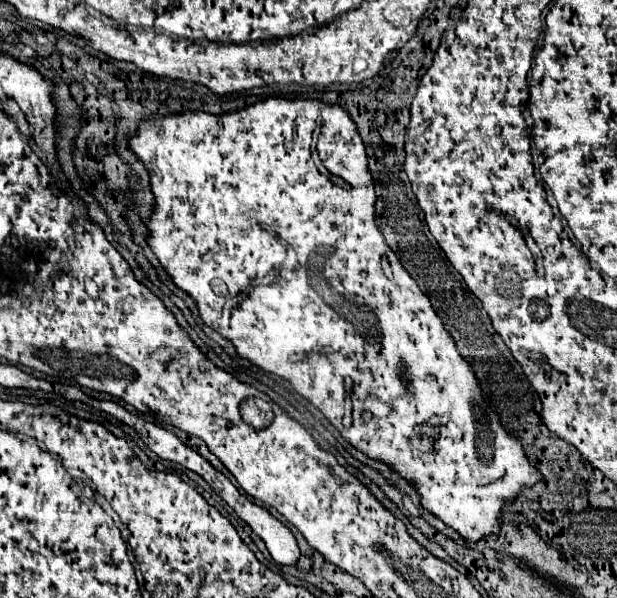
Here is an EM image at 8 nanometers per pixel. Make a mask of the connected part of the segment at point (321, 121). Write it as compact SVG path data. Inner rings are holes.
M269 97L265 101L247 105L237 111L227 111L223 115L211 115L205 111L191 111L183 109L183 113L169 113L169 115L153 115L149 121L141 121L137 125L135 135L127 137L129 149L139 157L139 161L149 171L149 183L155 197L155 207L151 217L143 219L145 227L149 229L147 243L151 251L157 255L161 267L173 279L173 283L183 289L187 295L195 299L199 317L207 327L213 327L221 337L229 339L235 345L239 357L247 359L249 363L279 375L281 379L289 381L293 389L307 399L313 407L317 407L329 423L347 439L355 449L365 453L375 461L383 461L395 473L399 473L405 481L409 481L421 497L421 505L441 519L445 525L453 527L467 543L477 543L487 535L499 533L503 519L501 511L505 505L511 505L515 497L521 493L521 487L535 485L543 479L535 463L525 457L523 445L517 435L501 425L499 415L489 411L487 397L481 391L479 379L471 369L471 363L463 359L455 347L453 337L443 327L443 319L433 311L431 299L421 291L417 281L405 271L395 251L383 241L379 227L375 223L375 183L367 167L367 151L365 143L359 135L359 129L351 115L341 105L325 105L321 101L301 101L301 99L285 99L285 97ZM321 127L317 137L317 157L323 165L323 171L315 165L311 157L311 143L315 129ZM215 277L221 279L227 287L223 295L215 293ZM315 277L325 281L321 287L329 287L335 295L337 305L331 307L317 291L315 291ZM229 299L239 299L239 305L229 311ZM345 377L353 381L351 387L351 401L353 401L353 425L343 425L343 405L347 397Z

